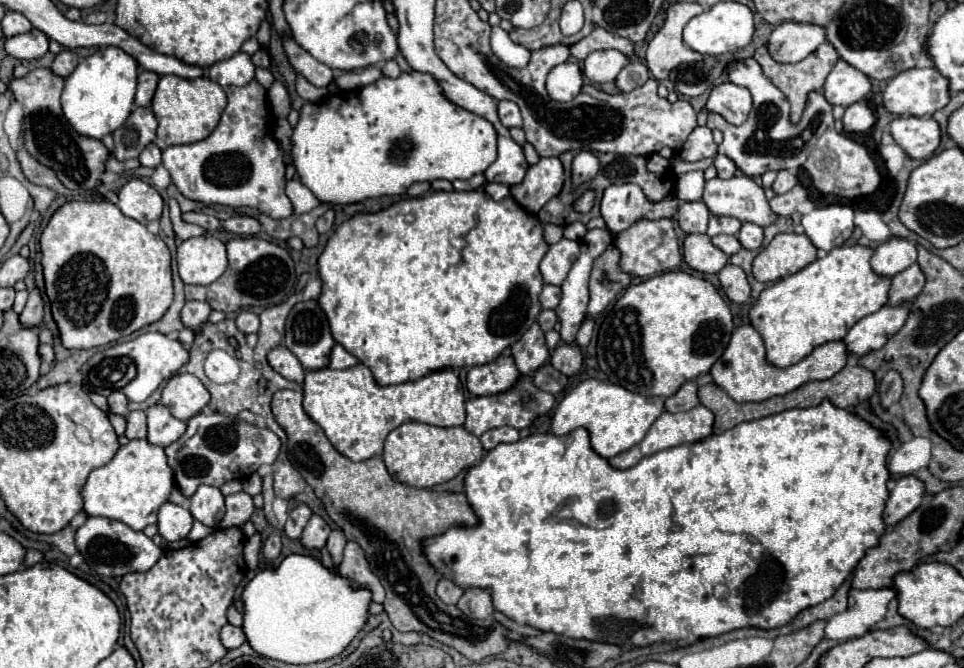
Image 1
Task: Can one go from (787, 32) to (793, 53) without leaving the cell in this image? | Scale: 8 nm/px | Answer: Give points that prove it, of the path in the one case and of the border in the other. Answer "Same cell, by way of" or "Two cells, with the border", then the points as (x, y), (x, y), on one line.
Same cell, by way of (796, 53)

